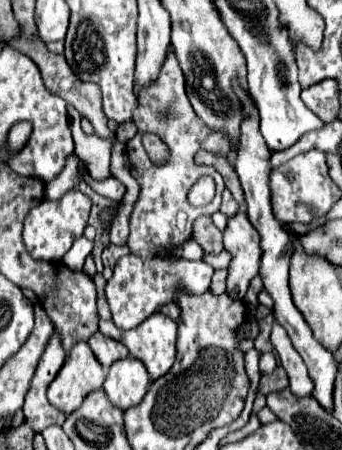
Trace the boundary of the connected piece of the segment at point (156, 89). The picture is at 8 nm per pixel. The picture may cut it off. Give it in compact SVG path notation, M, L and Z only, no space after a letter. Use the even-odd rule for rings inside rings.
M169 49L165 59L167 61L163 63L159 77L147 89L141 89L141 93L137 93L139 107L133 111L133 123L137 125L139 133L155 133L167 143L167 147L171 149L169 161L163 167L155 167L151 163L151 159L147 157L141 143L127 143L127 157L131 163L131 175L141 185L139 199L129 215L131 235L129 235L127 245L129 245L131 253L141 257L141 259L169 257L171 249L181 247L183 243L187 243L191 239L193 223L201 215L213 215L215 211L219 211L221 193L225 189L223 177L217 173L215 167L195 165L193 155L199 149L205 149L205 151L217 153L217 155L227 155L231 151L229 135L225 131L215 131L215 129L207 127L193 111L189 97L185 93L185 77L183 77L183 71L179 67L175 51ZM161 111L165 111L169 115L167 121L161 119ZM203 175L213 177L213 181L217 185L217 193L215 193L215 199L207 207L193 207L187 201L187 193L195 185L195 181Z

